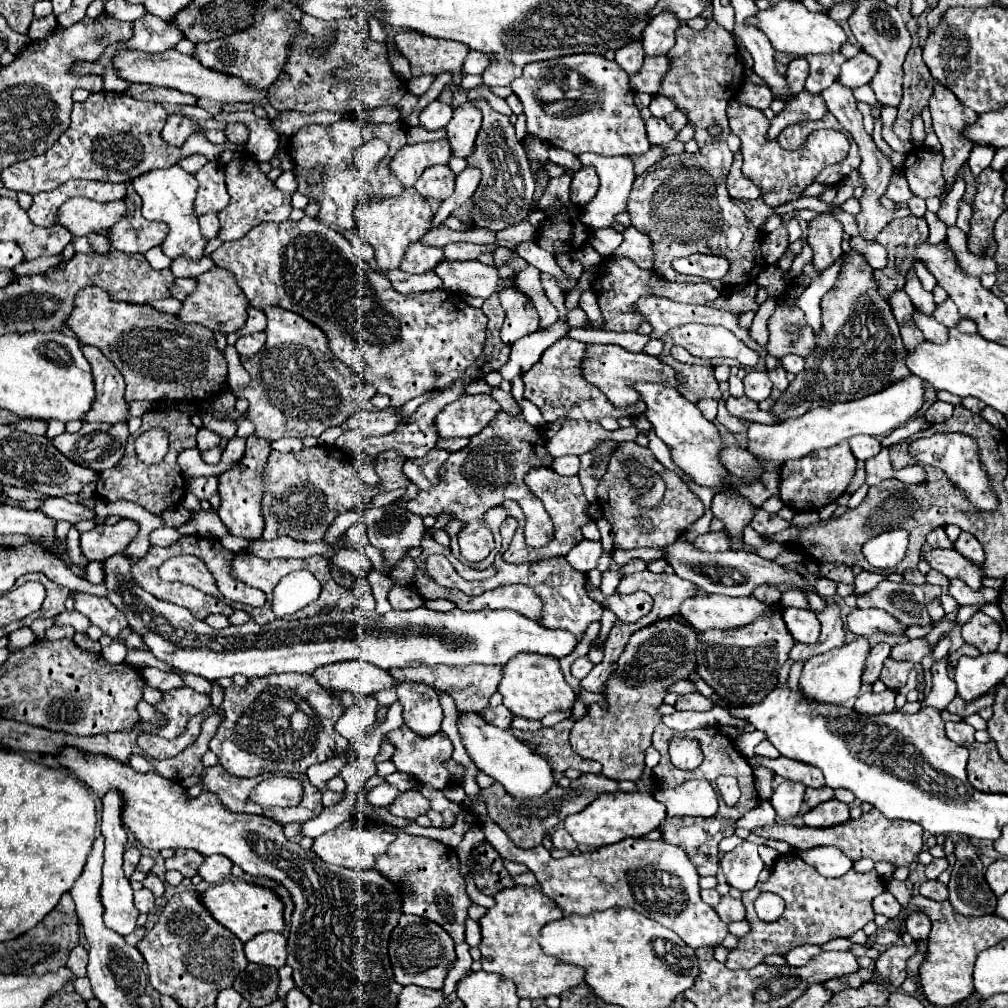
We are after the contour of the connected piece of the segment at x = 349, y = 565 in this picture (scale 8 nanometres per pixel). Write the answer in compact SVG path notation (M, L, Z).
M354 549L336 551L336 555L332 557L332 561L334 561L340 569L350 571L356 579L368 577L368 573L370 573L370 569L372 569L372 563L370 563L370 559L366 557L366 553L360 553L360 551L354 551Z

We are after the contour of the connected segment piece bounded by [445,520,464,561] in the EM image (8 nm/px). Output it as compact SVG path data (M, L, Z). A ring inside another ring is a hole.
M451 520L448 525L445 526L445 529L448 533L450 533L450 549L452 554L461 561L461 556L459 553L459 545L458 545L458 533L461 528L463 528L464 524L459 520Z

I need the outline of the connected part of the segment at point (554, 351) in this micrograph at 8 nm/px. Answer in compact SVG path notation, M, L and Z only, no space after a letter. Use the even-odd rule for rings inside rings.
M562 337L552 347L548 347L542 353L542 359L528 373L522 375L522 381L526 385L524 399L532 401L542 411L542 417L548 423L554 423L560 417L600 421L602 417L620 419L620 417L636 417L636 415L644 413L646 405L643 401L619 409L612 403L608 403L608 399L604 395L600 395L600 391L596 391L596 387L588 387L588 383L584 383L584 379L580 379L580 365L578 363L584 357L584 351L586 351L584 343L568 339L568 337Z

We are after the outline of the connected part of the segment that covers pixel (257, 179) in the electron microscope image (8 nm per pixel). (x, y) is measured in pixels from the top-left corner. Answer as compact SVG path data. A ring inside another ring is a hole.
M236 155L232 161L224 165L224 179L226 179L226 189L230 195L230 203L224 211L218 213L220 219L220 231L218 237L222 241L236 241L244 237L252 227L264 223L264 221L286 221L292 205L290 205L290 193L284 193L276 189L272 181L258 169L258 161L252 157Z

